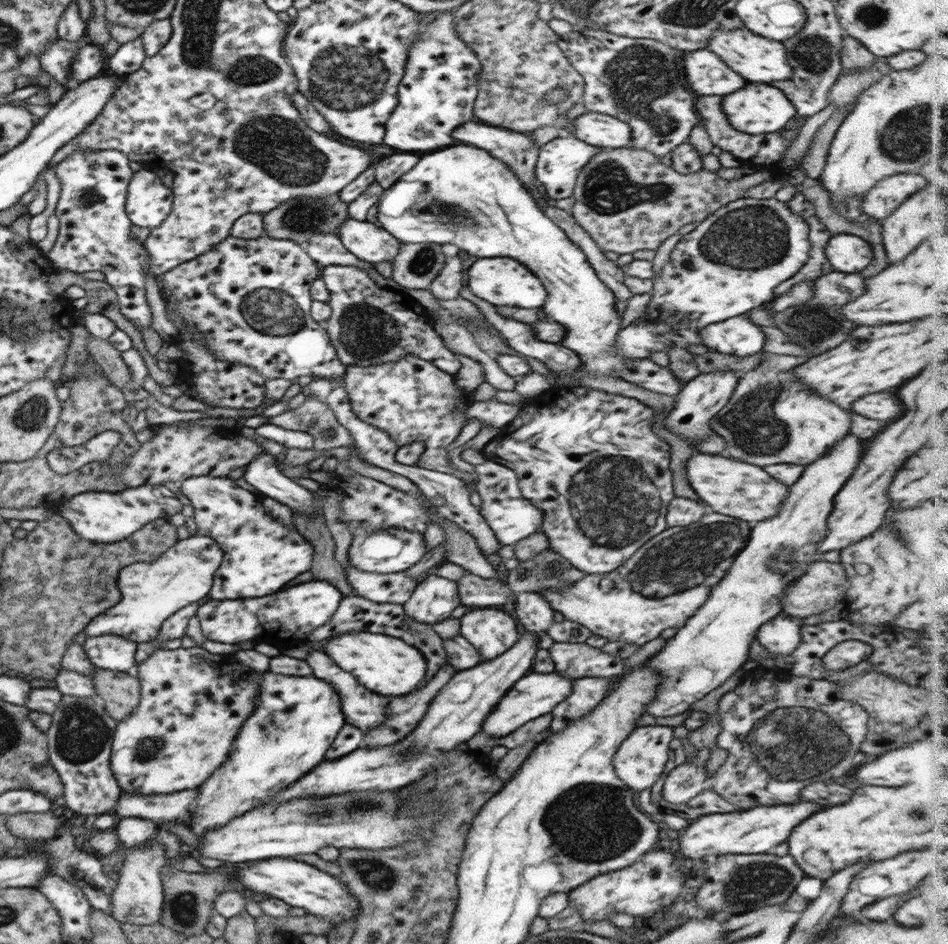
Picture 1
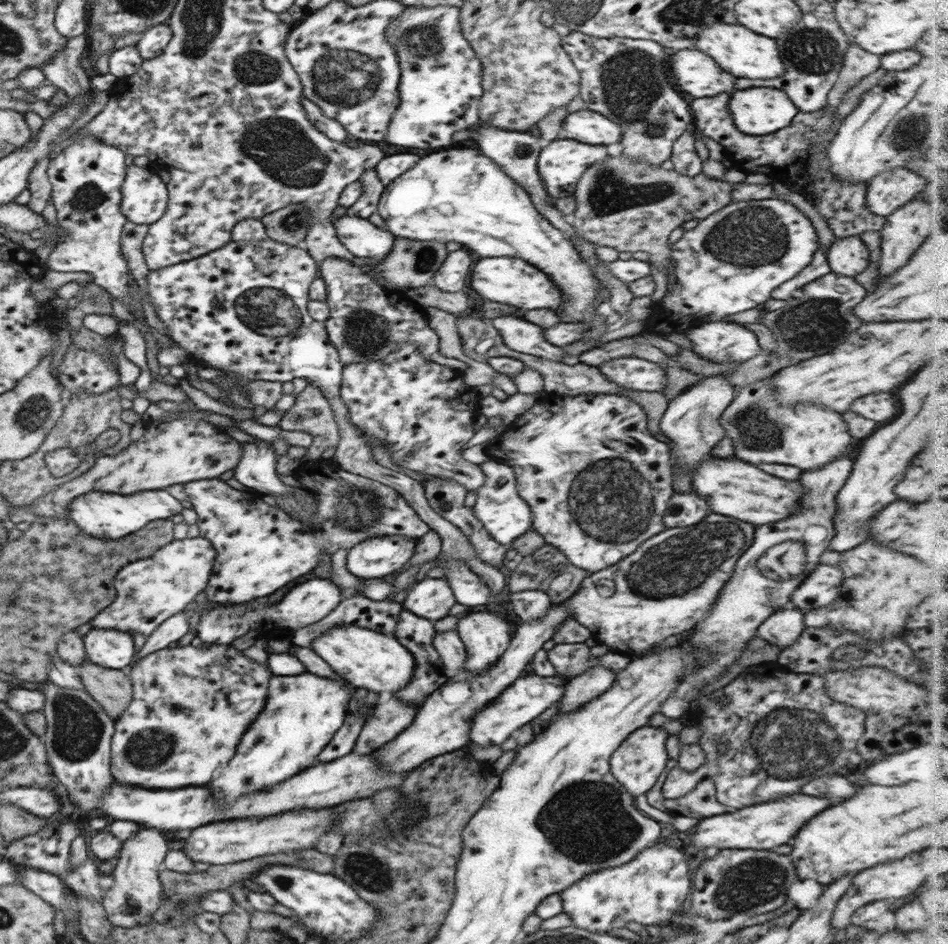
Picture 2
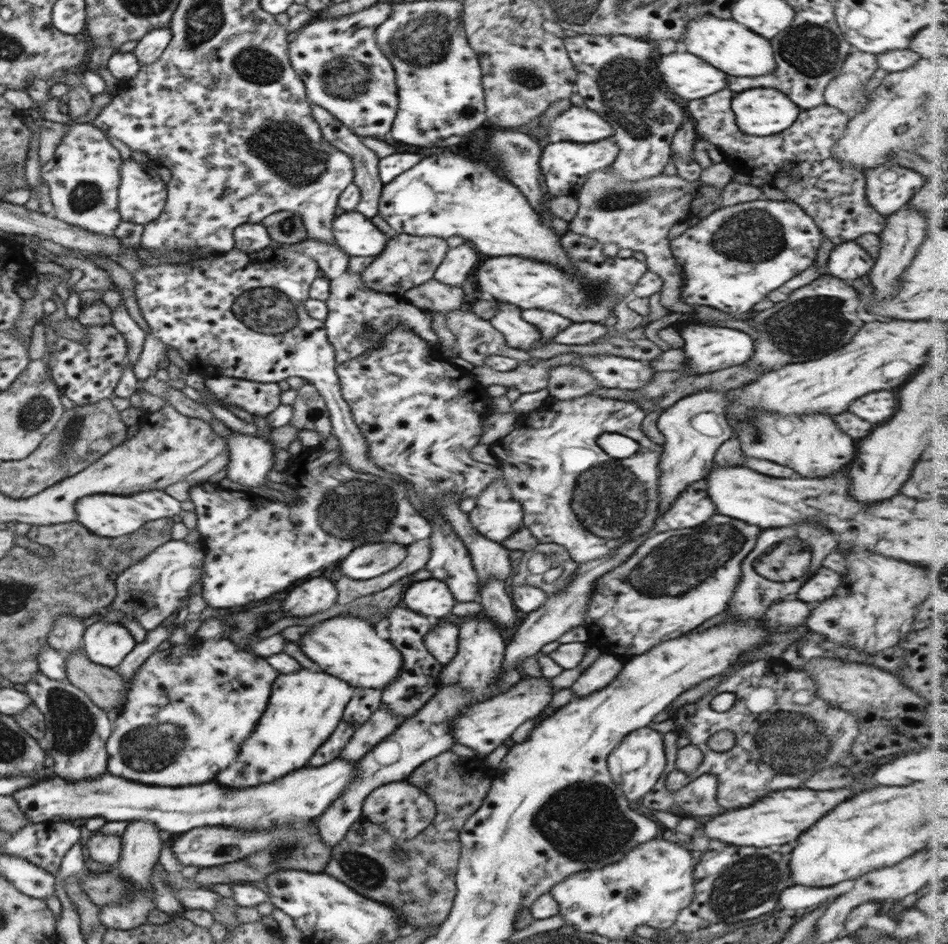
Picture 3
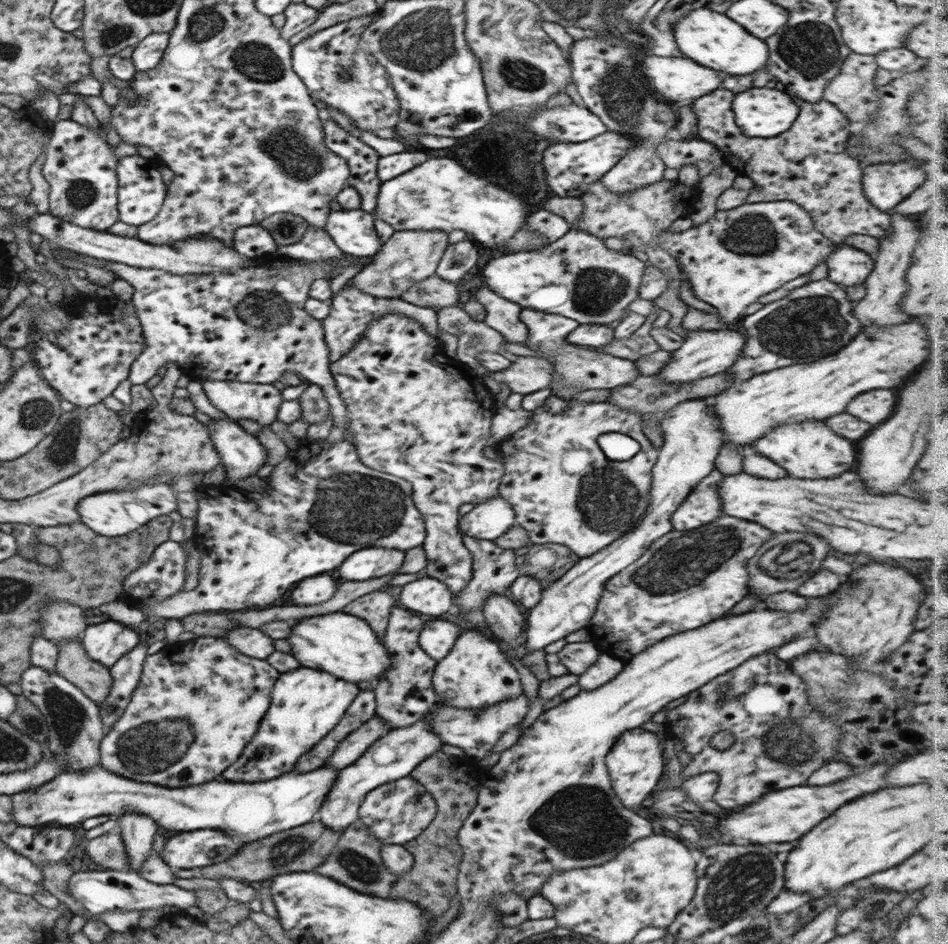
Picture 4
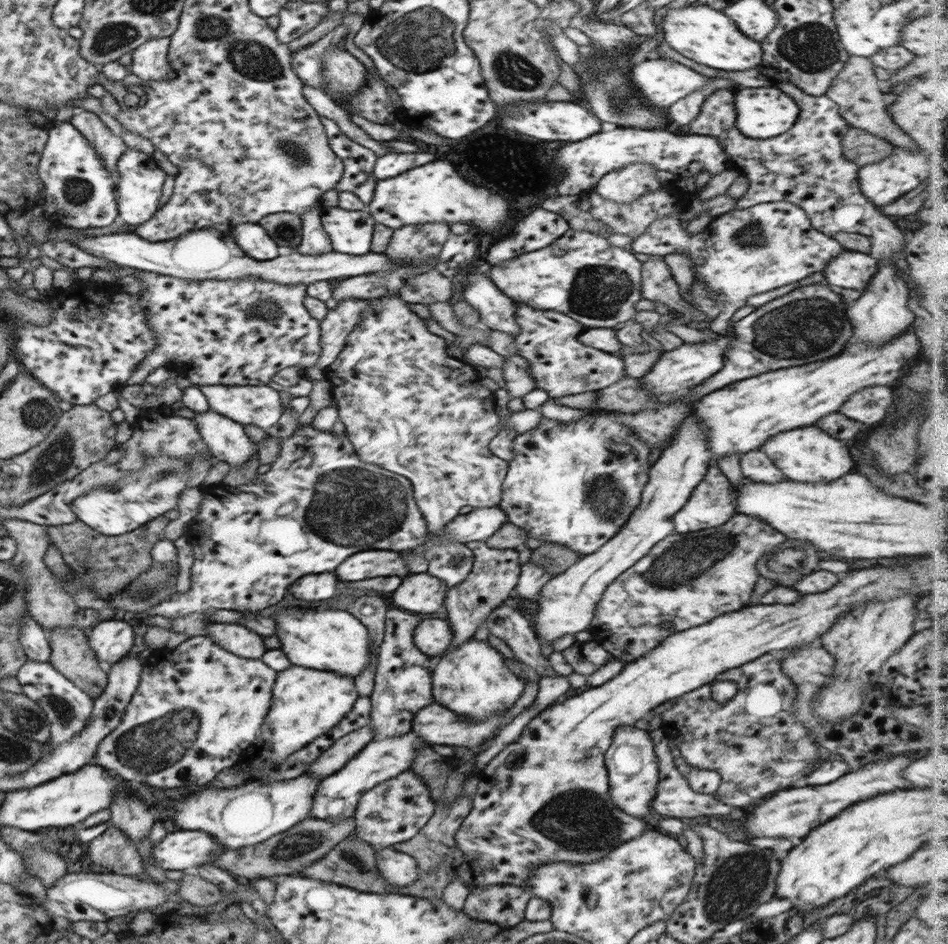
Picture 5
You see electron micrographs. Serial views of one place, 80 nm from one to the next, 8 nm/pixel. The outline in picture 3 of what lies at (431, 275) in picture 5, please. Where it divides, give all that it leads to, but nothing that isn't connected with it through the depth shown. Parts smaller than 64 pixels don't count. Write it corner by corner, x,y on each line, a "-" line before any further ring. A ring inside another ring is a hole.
434,278
423,282
420,286
411,288
403,294
408,303
430,312
452,312
467,308
464,291
461,287
448,286

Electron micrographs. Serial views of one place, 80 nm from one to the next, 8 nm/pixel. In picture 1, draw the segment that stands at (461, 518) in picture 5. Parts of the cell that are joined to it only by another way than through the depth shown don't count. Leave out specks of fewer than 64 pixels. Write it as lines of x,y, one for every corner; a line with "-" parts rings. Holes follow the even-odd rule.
488,460
473,467
479,474
474,484
481,498
481,505
478,509
501,544
515,545
529,534
541,530
543,512
521,495
516,476
511,468

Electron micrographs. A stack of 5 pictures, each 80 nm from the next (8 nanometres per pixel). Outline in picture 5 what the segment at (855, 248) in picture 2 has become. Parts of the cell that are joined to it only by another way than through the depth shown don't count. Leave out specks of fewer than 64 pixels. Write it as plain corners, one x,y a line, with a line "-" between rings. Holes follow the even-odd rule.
842,252
826,266
824,274
828,282
836,287
864,290
872,280
872,276
876,274
876,270
878,270
878,264
868,254

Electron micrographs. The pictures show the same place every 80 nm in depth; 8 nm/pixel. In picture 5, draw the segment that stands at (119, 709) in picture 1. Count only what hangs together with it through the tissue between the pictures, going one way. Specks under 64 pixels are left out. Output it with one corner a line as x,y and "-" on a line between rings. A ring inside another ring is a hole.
68,627
48,631
51,653
49,663
68,680
71,680
80,690
90,698
97,699
107,685
109,677
106,666
97,659
95,652
89,645
87,631
82,627

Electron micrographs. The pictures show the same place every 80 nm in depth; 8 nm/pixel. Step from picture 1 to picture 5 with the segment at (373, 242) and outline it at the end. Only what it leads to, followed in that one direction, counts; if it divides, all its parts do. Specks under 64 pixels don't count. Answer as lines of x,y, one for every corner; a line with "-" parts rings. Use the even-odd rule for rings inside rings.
337,205
321,214
321,225
330,237
333,250
349,255
370,253
376,223
367,209
344,210

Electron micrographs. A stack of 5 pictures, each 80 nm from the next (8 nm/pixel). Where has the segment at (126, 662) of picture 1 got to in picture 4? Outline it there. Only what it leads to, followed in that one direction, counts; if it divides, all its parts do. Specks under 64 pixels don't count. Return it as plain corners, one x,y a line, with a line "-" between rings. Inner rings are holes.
111,618
87,625
80,639
88,656
107,667
111,667
140,642
139,634
134,629

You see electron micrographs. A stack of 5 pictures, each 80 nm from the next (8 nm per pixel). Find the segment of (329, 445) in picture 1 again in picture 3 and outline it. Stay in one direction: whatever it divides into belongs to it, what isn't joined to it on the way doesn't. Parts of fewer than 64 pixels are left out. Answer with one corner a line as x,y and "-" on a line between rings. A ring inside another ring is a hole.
305,382
304,386
298,390
293,409
289,425
299,430
308,429
318,432
322,436
322,443
317,448
322,448
333,434
333,429
328,407
318,389
313,384

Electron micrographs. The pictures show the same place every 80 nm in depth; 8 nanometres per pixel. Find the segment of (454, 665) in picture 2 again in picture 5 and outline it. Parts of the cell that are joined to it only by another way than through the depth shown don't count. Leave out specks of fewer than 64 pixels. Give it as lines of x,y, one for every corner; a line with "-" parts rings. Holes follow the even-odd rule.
429,618
420,621
413,637
415,645
424,654
438,658
448,648
453,634
446,619

